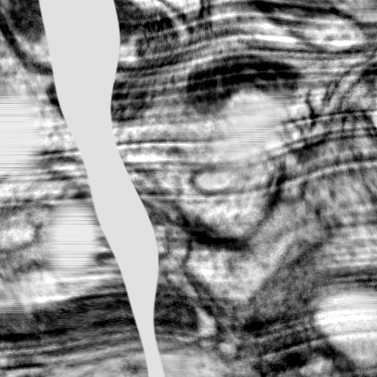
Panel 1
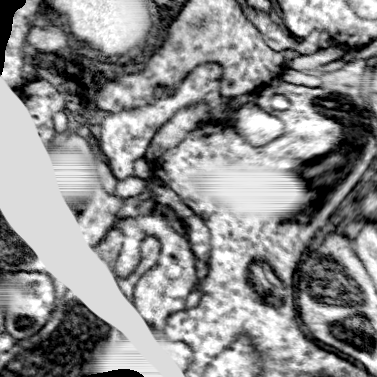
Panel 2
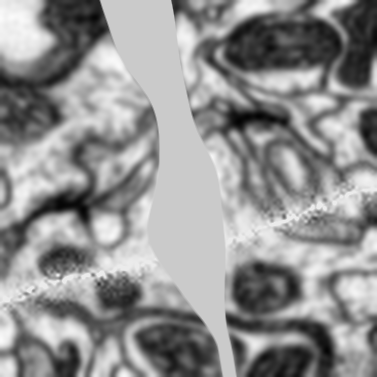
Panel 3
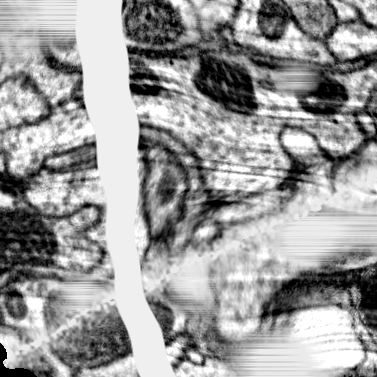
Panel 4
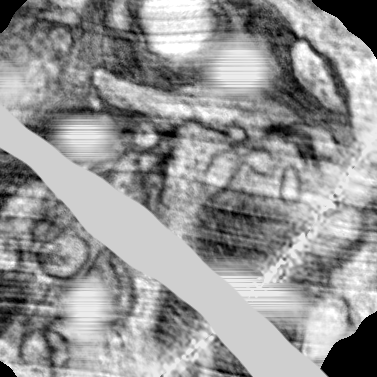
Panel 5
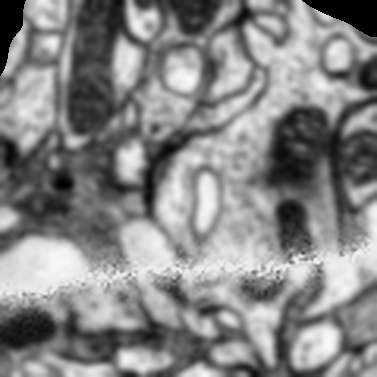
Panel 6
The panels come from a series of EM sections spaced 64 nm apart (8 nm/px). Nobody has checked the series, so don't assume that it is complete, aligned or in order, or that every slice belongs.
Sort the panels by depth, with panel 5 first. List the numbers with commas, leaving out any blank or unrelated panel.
5, 6, 1, 2, 4, 3

